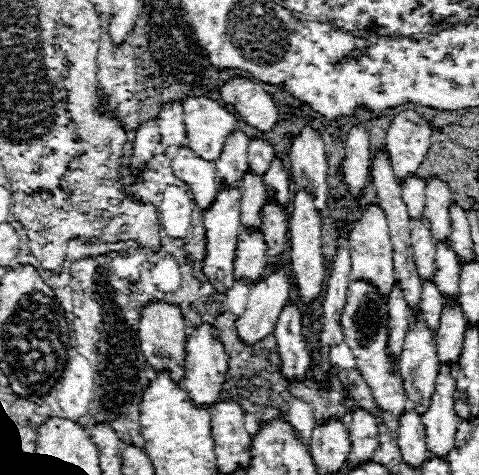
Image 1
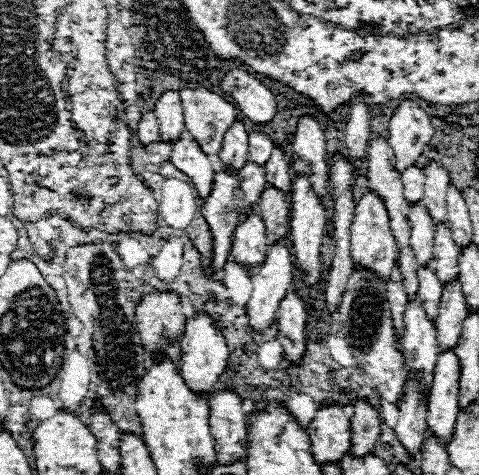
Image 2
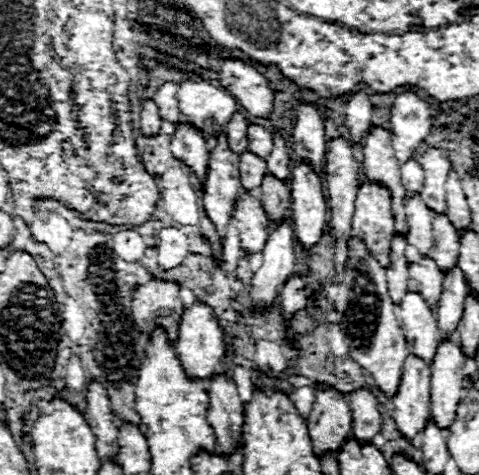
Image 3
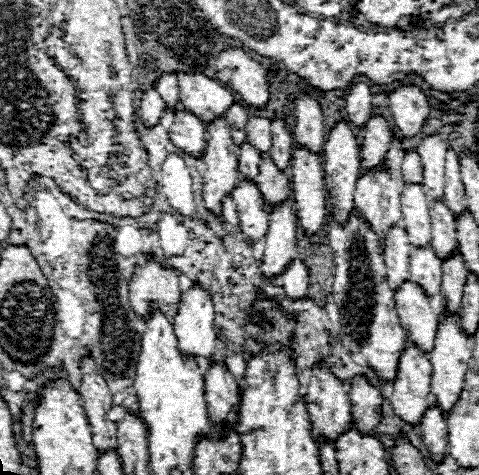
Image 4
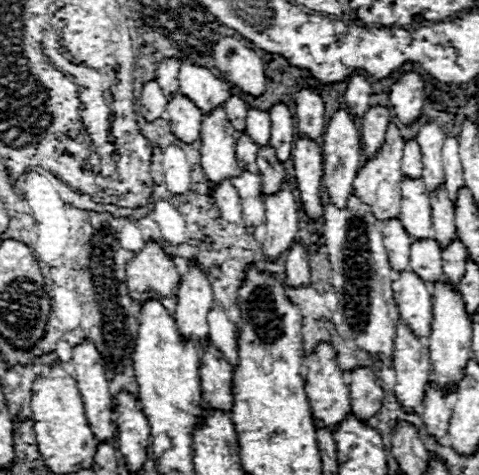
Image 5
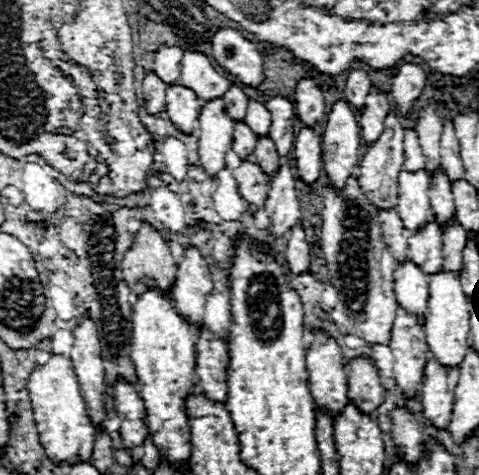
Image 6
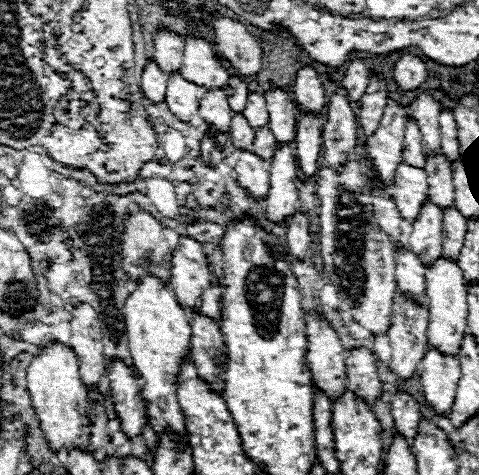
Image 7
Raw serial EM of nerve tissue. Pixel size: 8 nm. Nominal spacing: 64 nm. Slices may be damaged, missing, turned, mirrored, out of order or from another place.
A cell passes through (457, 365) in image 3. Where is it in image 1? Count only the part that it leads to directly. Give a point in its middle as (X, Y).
(441, 421)

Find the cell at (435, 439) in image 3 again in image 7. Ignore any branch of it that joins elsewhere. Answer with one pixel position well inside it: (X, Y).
(440, 375)

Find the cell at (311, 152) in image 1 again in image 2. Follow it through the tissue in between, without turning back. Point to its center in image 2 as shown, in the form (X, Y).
(309, 148)

